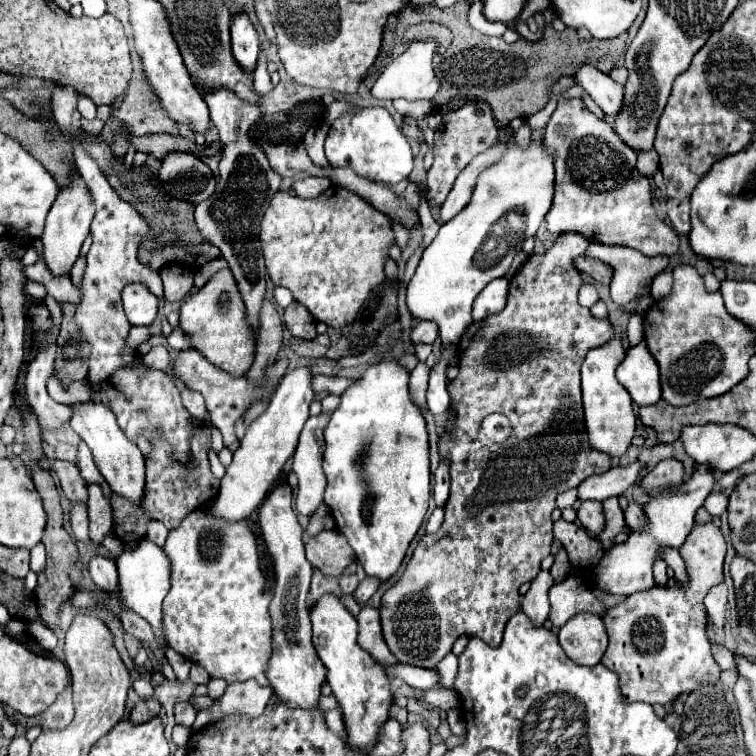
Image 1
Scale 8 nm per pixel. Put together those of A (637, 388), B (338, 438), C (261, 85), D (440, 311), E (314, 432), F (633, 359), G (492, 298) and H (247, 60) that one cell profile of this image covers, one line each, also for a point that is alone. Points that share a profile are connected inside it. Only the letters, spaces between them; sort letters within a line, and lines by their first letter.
A F
B
C
D
E
G
H

